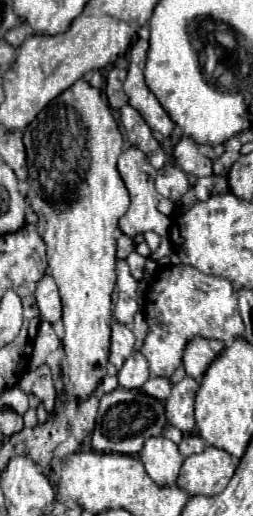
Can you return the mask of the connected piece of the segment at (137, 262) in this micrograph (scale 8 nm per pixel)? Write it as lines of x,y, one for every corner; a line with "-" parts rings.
132,251
132,253
126,257
126,263
128,263
132,275
140,281
140,279
144,277
144,263
146,263
146,259
144,259
142,255
138,255
136,251

